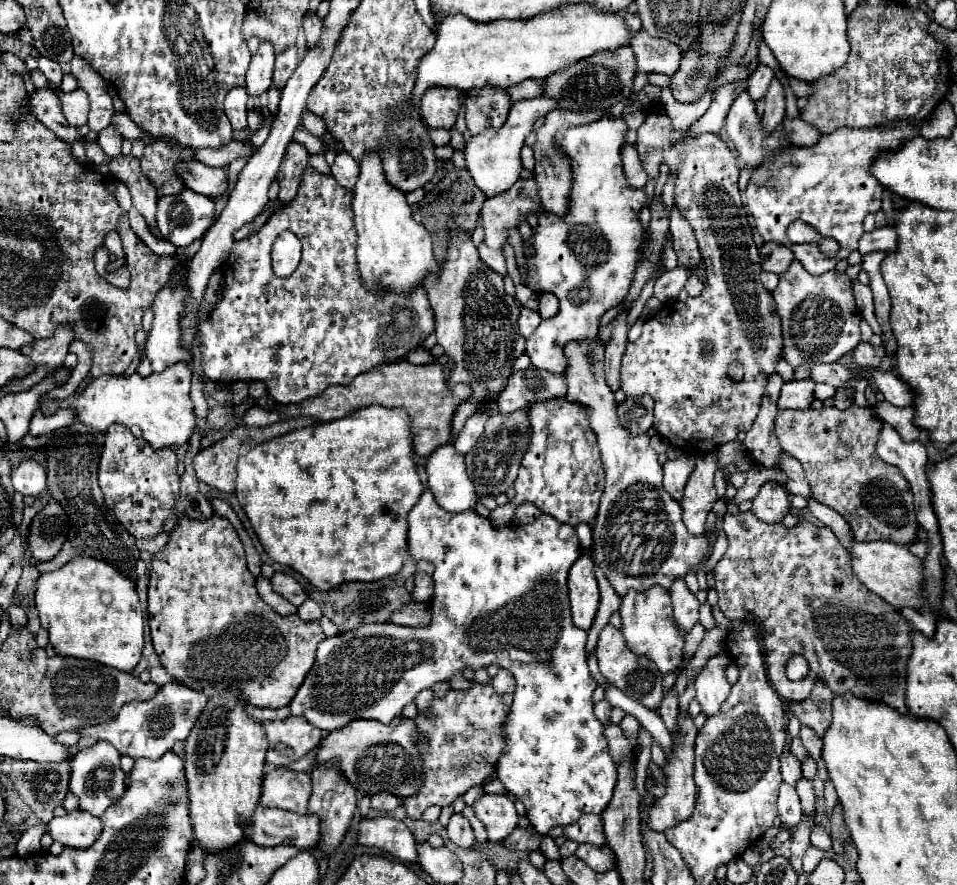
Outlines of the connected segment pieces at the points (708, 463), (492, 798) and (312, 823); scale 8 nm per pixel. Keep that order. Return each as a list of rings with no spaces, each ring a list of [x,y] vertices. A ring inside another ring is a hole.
[[[706,453],[696,459],[696,469],[692,471],[682,497],[684,509],[684,525],[692,535],[702,535],[706,525],[706,515],[718,499],[714,489],[714,473],[716,473],[716,455]]]
[[[482,793],[474,805],[474,815],[484,823],[488,839],[494,843],[504,841],[518,823],[518,813],[514,803],[506,795],[496,793]]]
[[[258,805],[248,835],[256,845],[292,845],[300,851],[310,851],[320,841],[320,819],[314,813],[298,815],[286,809]]]

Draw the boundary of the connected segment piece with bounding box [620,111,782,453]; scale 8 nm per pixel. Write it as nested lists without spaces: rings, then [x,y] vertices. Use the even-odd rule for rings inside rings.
[[[650,111],[650,113],[646,115],[644,123],[638,127],[638,139],[636,139],[636,145],[634,145],[634,147],[638,149],[638,155],[640,155],[640,161],[642,161],[642,167],[644,167],[648,179],[658,179],[658,177],[660,177],[660,165],[662,165],[662,163],[666,163],[666,165],[670,167],[670,177],[676,181],[676,197],[674,197],[676,207],[678,207],[678,211],[684,215],[684,219],[692,225],[694,235],[696,235],[696,241],[698,241],[698,245],[700,245],[700,253],[702,253],[702,259],[704,259],[704,265],[706,265],[706,287],[704,287],[704,291],[700,293],[700,297],[689,297],[684,302],[670,301],[670,303],[664,303],[662,309],[660,309],[654,317],[650,317],[650,319],[644,323],[644,331],[642,331],[640,339],[634,341],[634,343],[628,343],[626,353],[624,353],[624,357],[622,357],[622,369],[620,369],[622,379],[620,379],[620,389],[622,389],[626,395],[630,395],[630,397],[634,397],[634,395],[644,395],[644,393],[650,395],[650,397],[654,397],[654,403],[656,403],[656,405],[654,405],[654,429],[656,429],[656,433],[662,435],[664,439],[668,439],[670,445],[674,445],[674,447],[678,447],[678,449],[682,449],[682,451],[686,451],[686,453],[700,453],[700,451],[704,453],[704,451],[712,451],[712,449],[716,449],[716,447],[720,447],[720,445],[724,445],[724,443],[728,443],[728,441],[736,441],[736,435],[738,435],[740,431],[748,431],[750,425],[754,423],[756,413],[758,413],[758,405],[760,405],[760,397],[764,395],[766,375],[768,375],[770,371],[776,371],[776,369],[774,369],[774,361],[776,361],[776,359],[780,357],[780,353],[782,353],[782,349],[780,349],[780,345],[782,345],[782,343],[780,343],[780,319],[778,319],[778,315],[774,313],[776,309],[774,309],[774,299],[772,299],[772,295],[770,295],[770,293],[762,287],[762,283],[760,283],[760,271],[762,271],[762,269],[760,269],[760,259],[758,259],[758,247],[754,245],[752,231],[750,231],[750,225],[748,225],[748,219],[746,219],[746,211],[744,211],[744,207],[742,207],[740,191],[738,191],[738,171],[740,171],[740,167],[738,167],[736,155],[734,155],[732,149],[730,149],[718,135],[714,135],[714,133],[704,133],[704,135],[698,135],[698,137],[688,137],[688,131],[684,131],[682,137],[680,137],[680,141],[676,141],[676,143],[670,141],[672,133],[674,133],[672,119],[670,119],[666,113],[662,113],[662,111]],[[706,345],[710,345],[708,351],[704,349]],[[732,361],[740,361],[740,363],[744,365],[744,369],[746,369],[744,379],[736,381],[736,379],[732,379],[732,377],[726,375],[728,363],[732,363]]]

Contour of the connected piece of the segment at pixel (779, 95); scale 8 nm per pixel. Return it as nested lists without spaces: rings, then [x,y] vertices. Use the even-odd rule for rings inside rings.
[[[778,77],[770,81],[768,93],[764,97],[766,107],[764,107],[764,129],[770,133],[786,115],[786,97],[784,97],[784,85],[780,83]]]

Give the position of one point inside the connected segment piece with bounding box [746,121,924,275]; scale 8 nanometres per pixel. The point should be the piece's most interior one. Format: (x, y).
(830, 186)

